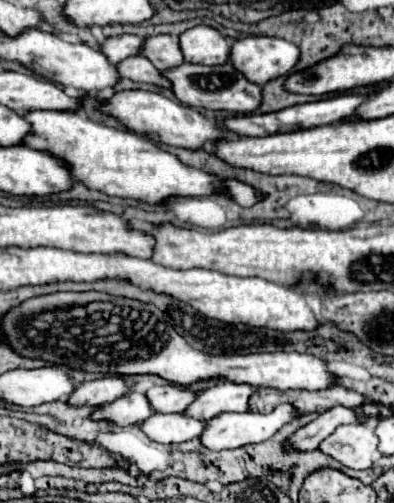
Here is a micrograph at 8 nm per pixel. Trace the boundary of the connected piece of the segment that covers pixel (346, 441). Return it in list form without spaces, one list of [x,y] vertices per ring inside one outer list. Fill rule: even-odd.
[[[368,420],[364,424],[338,426],[334,434],[330,434],[320,444],[320,450],[324,454],[330,454],[348,468],[356,468],[356,470],[370,468],[378,446],[378,436],[374,434],[374,428],[376,428],[376,420]]]

